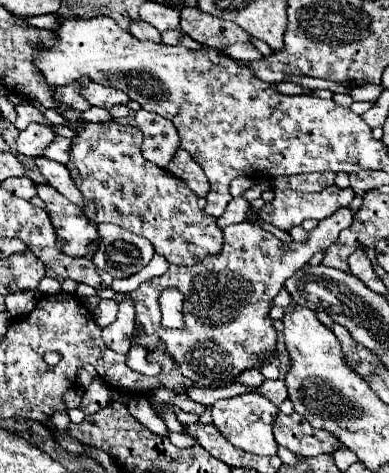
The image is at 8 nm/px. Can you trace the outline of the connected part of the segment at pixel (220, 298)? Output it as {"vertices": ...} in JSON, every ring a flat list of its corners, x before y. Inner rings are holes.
{"vertices":[[340,208,336,214,318,222,306,244,284,244,252,222,226,226,220,256,208,256,196,266,172,264,166,274,150,278,134,292,114,294,114,302,120,304,122,300,132,300,136,308,134,324,140,330,134,330,130,344,152,352,156,350,158,342,164,342,164,352,198,388,222,388,232,384,244,370,262,368,276,354,276,330,268,318,272,298,280,292,288,276,300,270,300,266,304,266,316,250,326,250,330,244,334,244,338,234,350,224,350,208],[166,288,176,288,184,294,184,328,180,330,168,330,160,324,158,298]]}

